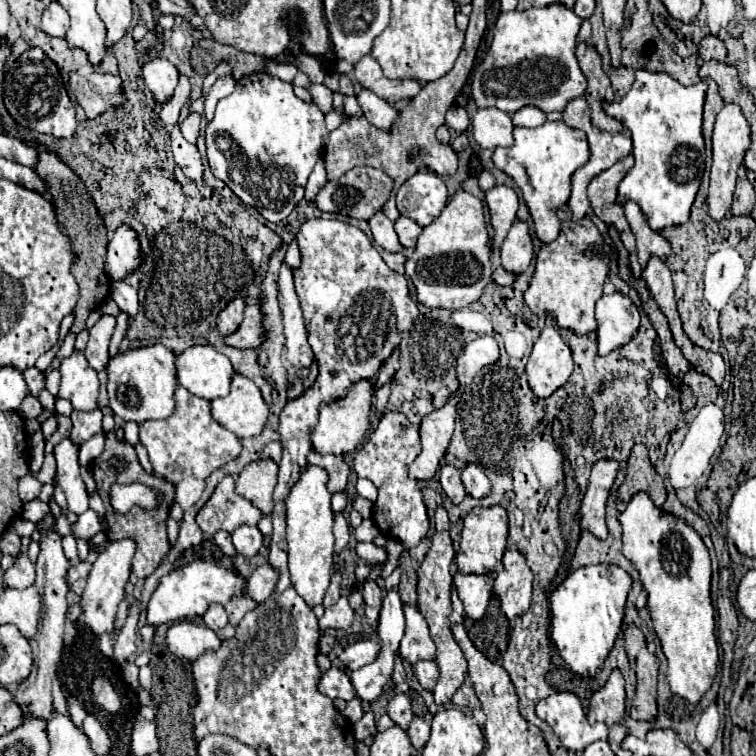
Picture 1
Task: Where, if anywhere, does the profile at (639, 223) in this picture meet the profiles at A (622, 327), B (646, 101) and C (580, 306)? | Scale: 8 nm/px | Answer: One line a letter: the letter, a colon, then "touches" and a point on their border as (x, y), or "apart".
A: apart
B: touches (643, 214)
C: apart

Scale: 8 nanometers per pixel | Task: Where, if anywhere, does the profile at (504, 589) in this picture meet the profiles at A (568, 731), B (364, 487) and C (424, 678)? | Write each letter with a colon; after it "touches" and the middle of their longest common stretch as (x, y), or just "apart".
A: apart
B: apart
C: apart

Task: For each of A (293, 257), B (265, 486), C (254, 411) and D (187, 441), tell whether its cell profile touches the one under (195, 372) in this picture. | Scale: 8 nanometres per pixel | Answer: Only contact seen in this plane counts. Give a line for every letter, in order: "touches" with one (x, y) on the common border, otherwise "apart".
A: apart
B: apart
C: touches (229, 388)
D: touches (194, 393)

